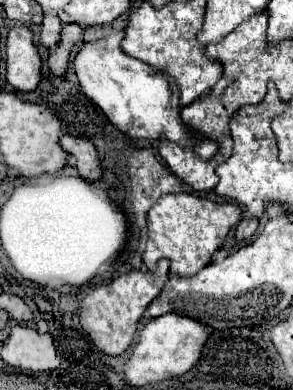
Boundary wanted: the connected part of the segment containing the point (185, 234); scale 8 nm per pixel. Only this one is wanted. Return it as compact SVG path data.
M188 192L164 194L148 210L148 242L142 254L142 262L148 270L156 268L160 258L170 260L170 272L178 276L194 276L204 268L210 256L222 246L226 234L240 222L240 206L236 204L216 204L208 198L200 198Z

